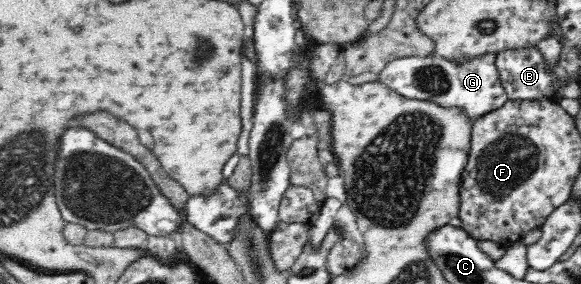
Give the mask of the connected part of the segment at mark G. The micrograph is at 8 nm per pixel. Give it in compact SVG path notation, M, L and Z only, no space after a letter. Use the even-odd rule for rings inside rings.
M495 52L482 53L466 60L450 60L435 54L400 56L386 63L378 73L378 79L409 99L436 103L447 110L461 110L469 121L475 122L478 117L507 103L508 95L499 76L496 59Z

